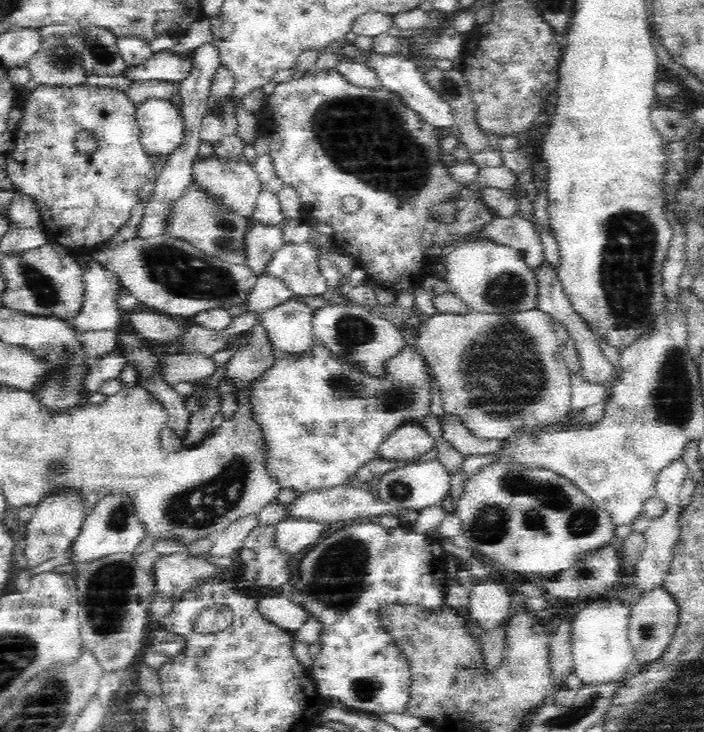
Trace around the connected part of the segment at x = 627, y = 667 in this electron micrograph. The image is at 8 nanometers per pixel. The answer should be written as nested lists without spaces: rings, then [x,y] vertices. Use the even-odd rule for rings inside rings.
[[[620,600],[608,602],[608,606],[602,602],[602,606],[594,608],[588,606],[573,616],[571,651],[573,658],[573,669],[576,677],[584,685],[604,681],[625,680],[631,671],[636,668],[637,660],[634,647],[628,636],[629,607],[624,606]]]

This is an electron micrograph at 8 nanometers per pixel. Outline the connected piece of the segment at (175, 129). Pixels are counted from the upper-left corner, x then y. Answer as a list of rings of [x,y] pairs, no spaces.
[[[150,99],[136,105],[140,142],[151,156],[168,156],[180,146],[184,136],[184,121],[180,108],[169,100]]]

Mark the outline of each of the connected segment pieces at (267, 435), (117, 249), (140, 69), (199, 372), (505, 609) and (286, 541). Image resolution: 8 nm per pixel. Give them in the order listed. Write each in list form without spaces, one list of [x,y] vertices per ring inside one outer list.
[[[315,341],[310,351],[304,354],[303,358],[294,359],[289,358],[286,354],[280,354],[280,351],[275,351],[276,360],[274,366],[269,368],[264,374],[256,381],[252,382],[255,385],[254,404],[254,417],[260,424],[263,425],[264,440],[267,440],[267,464],[271,465],[272,474],[276,474],[279,483],[282,484],[284,489],[292,489],[297,496],[306,494],[308,490],[320,490],[320,488],[332,488],[338,484],[349,484],[349,479],[355,477],[357,471],[366,465],[369,461],[379,456],[379,448],[382,442],[386,440],[386,436],[398,425],[404,424],[405,421],[415,421],[423,425],[425,417],[430,413],[430,406],[432,401],[431,393],[431,378],[427,372],[426,360],[422,356],[421,351],[418,349],[413,341],[403,348],[403,351],[394,358],[390,359],[387,364],[387,375],[383,379],[376,379],[368,375],[364,375],[362,371],[356,370],[350,363],[342,363],[340,359],[332,358],[328,349],[325,349],[321,343]]]
[[[168,235],[136,236],[118,244],[102,242],[96,246],[91,258],[138,302],[169,316],[188,317],[218,306],[229,309],[245,305],[257,278],[244,264],[231,264],[208,256],[188,241]]]
[[[158,50],[152,52],[150,58],[138,66],[131,66],[124,74],[131,80],[176,80],[181,82],[192,72],[192,59],[188,54],[180,55],[177,52]]]
[[[201,353],[160,354],[158,357],[164,364],[161,370],[163,379],[172,387],[181,382],[195,384],[198,379],[208,378],[215,372],[211,356]]]
[[[491,576],[475,579],[470,589],[468,610],[470,617],[476,620],[483,630],[490,630],[500,624],[510,614],[510,591],[502,582],[492,580]]]
[[[287,516],[275,524],[276,536],[279,548],[296,555],[297,552],[303,551],[308,546],[314,546],[324,532],[331,533],[336,525],[330,522],[318,522],[309,518],[296,518],[295,516]]]

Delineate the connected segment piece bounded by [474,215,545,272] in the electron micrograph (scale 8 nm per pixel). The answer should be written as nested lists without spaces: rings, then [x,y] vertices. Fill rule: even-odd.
[[[522,216],[497,217],[474,233],[478,233],[478,238],[490,239],[516,250],[534,272],[544,266],[545,252],[541,243],[541,235],[535,224]]]

